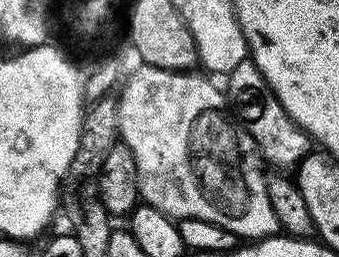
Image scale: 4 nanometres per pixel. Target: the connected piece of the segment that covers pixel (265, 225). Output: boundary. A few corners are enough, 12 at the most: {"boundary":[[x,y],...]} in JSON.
{"boundary":[[205,74],[117,100],[138,190],[246,241],[279,230],[264,160]]}

